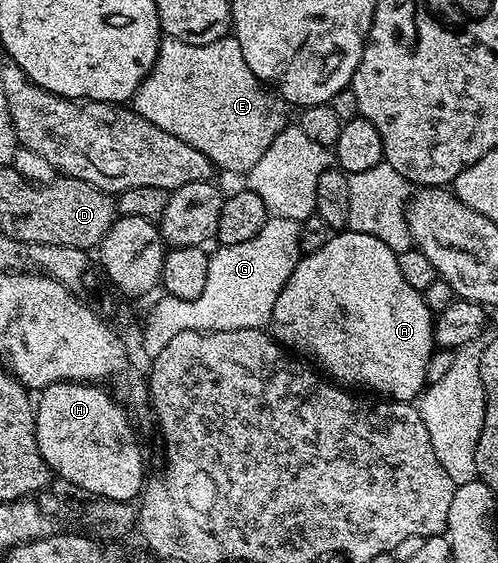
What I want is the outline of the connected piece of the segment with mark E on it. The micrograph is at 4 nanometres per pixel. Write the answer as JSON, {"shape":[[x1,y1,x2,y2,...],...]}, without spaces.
{"shape":[[166,37,152,69,134,94,132,107,164,133,172,133,172,137,188,141,192,149,200,149,219,172,245,173,264,157,268,145,287,126,283,104,274,103,273,98,262,80,248,69,237,39,188,45,188,41]]}

